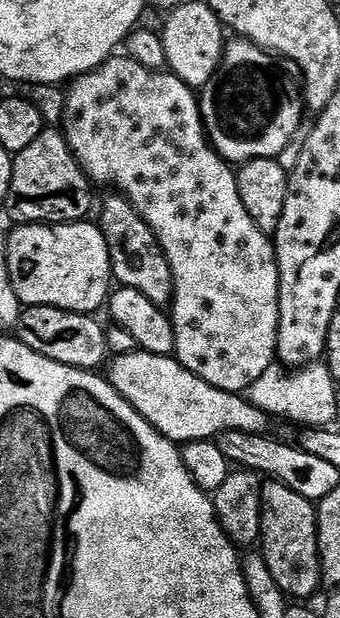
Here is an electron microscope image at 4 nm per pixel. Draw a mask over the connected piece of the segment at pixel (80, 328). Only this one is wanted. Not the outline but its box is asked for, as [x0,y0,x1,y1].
[16,306,108,372]

